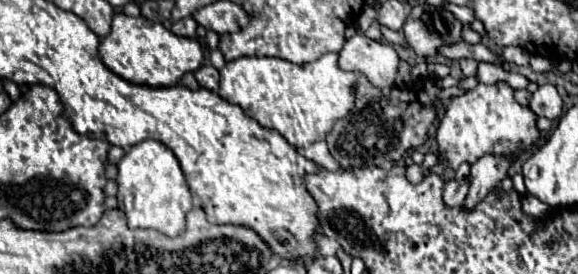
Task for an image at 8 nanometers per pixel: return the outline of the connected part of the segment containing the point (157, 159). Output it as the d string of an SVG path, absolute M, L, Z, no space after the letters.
M141 141L133 145L119 161L119 209L127 215L129 227L155 229L169 237L177 237L185 229L185 215L193 209L193 197L185 183L185 175L177 157L159 141Z

